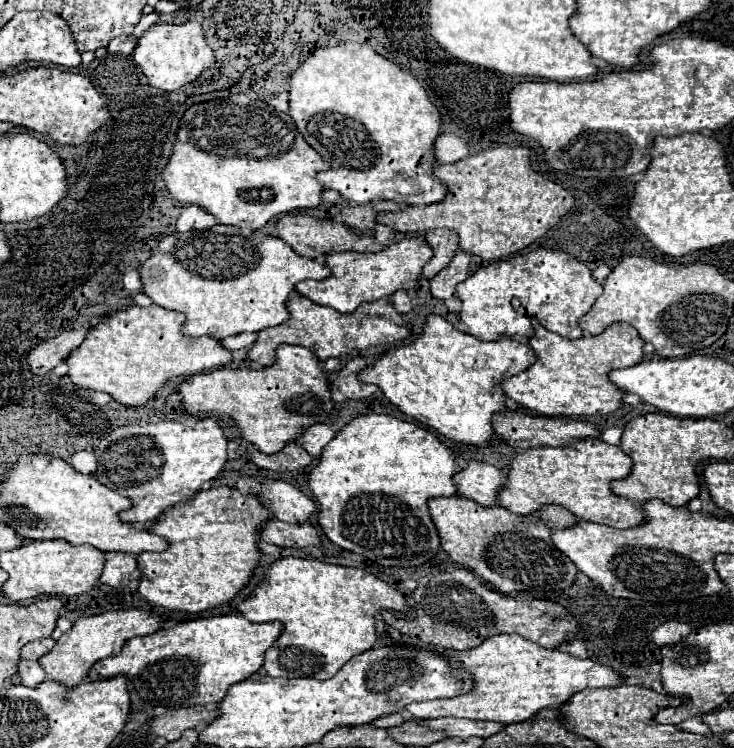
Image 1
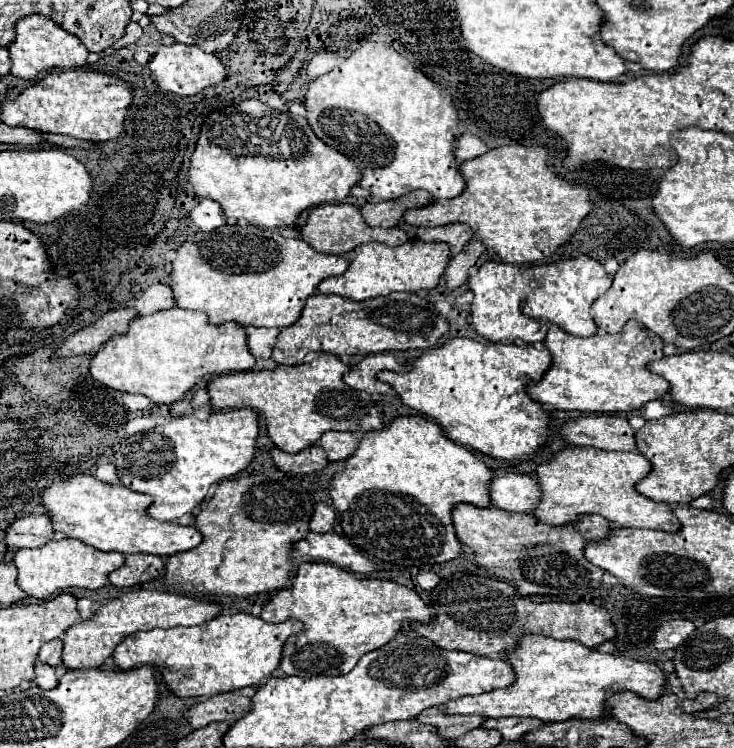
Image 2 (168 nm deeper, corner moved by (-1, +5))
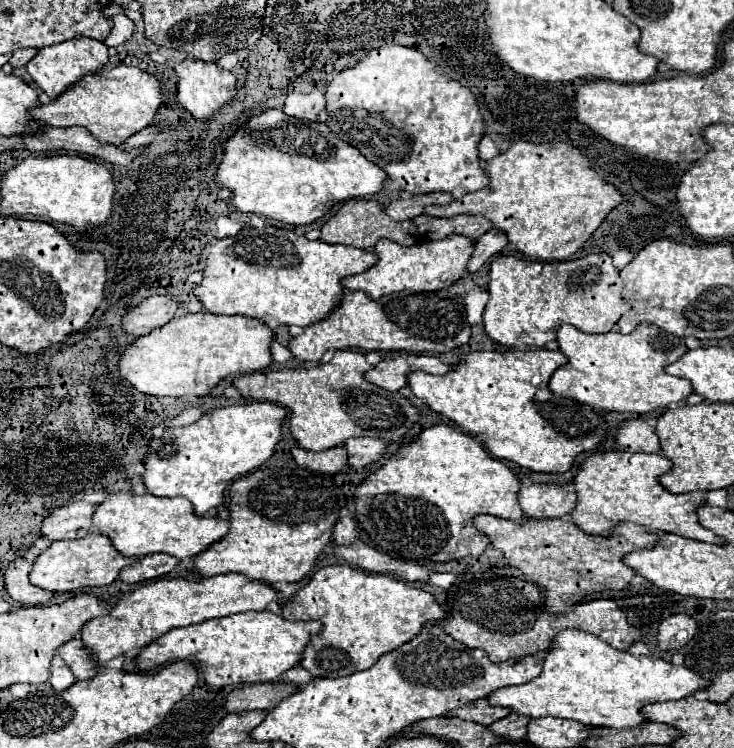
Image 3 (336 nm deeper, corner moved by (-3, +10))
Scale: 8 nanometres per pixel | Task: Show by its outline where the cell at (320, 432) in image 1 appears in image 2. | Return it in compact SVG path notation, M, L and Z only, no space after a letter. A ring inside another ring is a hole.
M326 431L318 443L326 451L330 461L340 461L352 453L352 449L356 447L356 441L358 441L358 433Z

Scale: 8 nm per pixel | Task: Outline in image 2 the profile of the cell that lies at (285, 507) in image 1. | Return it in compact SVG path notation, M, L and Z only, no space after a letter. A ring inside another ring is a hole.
M314 503L314 511L312 511L312 517L308 521L308 527L314 533L332 531L334 517L336 517L336 511L332 507L328 507L326 503Z

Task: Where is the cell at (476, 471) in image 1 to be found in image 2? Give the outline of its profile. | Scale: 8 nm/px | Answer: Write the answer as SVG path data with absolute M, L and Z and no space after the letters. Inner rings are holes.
M506 473L502 477L494 475L488 481L488 495L494 507L514 511L514 513L532 513L538 503L540 491L530 475Z

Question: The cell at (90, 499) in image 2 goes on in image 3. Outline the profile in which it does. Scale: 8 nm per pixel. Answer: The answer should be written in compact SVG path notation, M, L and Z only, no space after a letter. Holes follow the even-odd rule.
M118 492L108 494L108 498L96 508L94 528L106 534L124 556L142 558L164 552L178 560L188 560L224 538L230 522L214 516L196 516L186 498L158 498L154 494L134 496L132 492Z

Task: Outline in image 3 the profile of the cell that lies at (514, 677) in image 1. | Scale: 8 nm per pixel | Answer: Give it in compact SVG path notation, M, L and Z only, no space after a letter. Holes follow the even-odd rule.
M562 630L544 658L544 670L534 680L508 686L490 694L490 702L506 706L516 714L530 718L570 718L588 726L638 728L648 722L642 706L652 702L682 700L696 690L708 690L710 682L686 666L674 666L662 658L634 656L608 646L598 636L580 630Z

